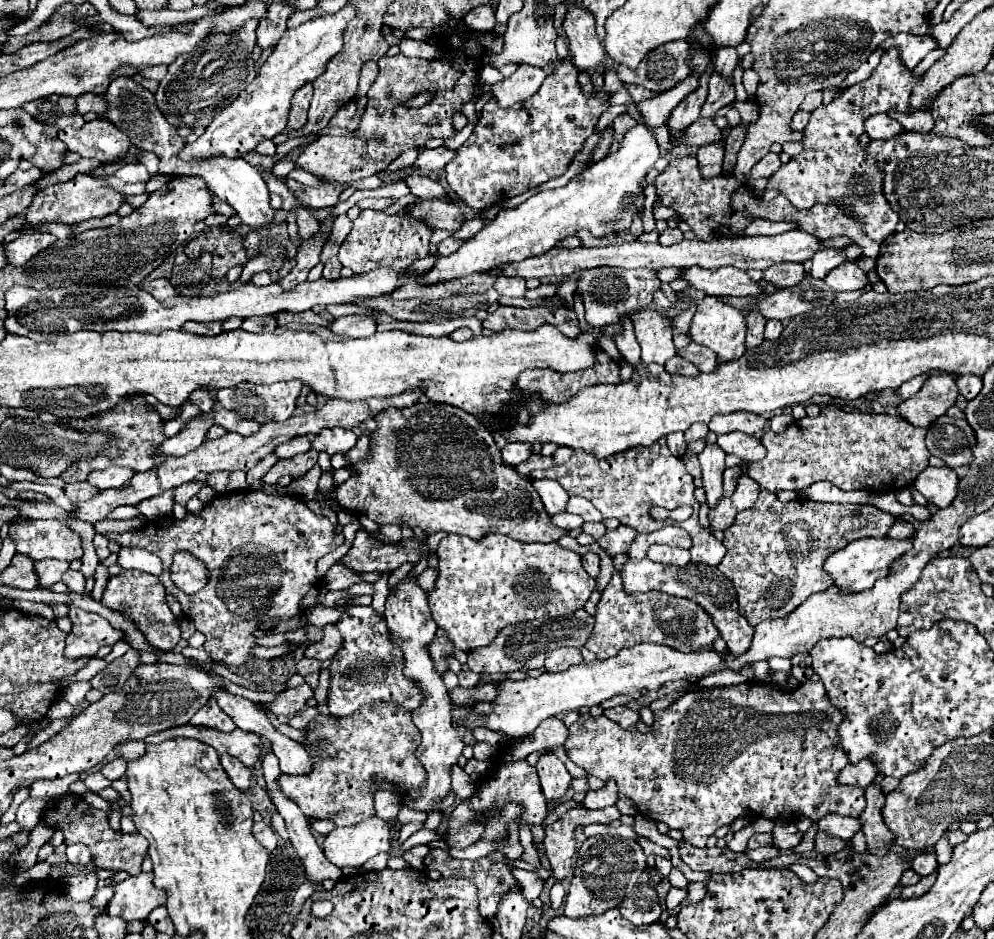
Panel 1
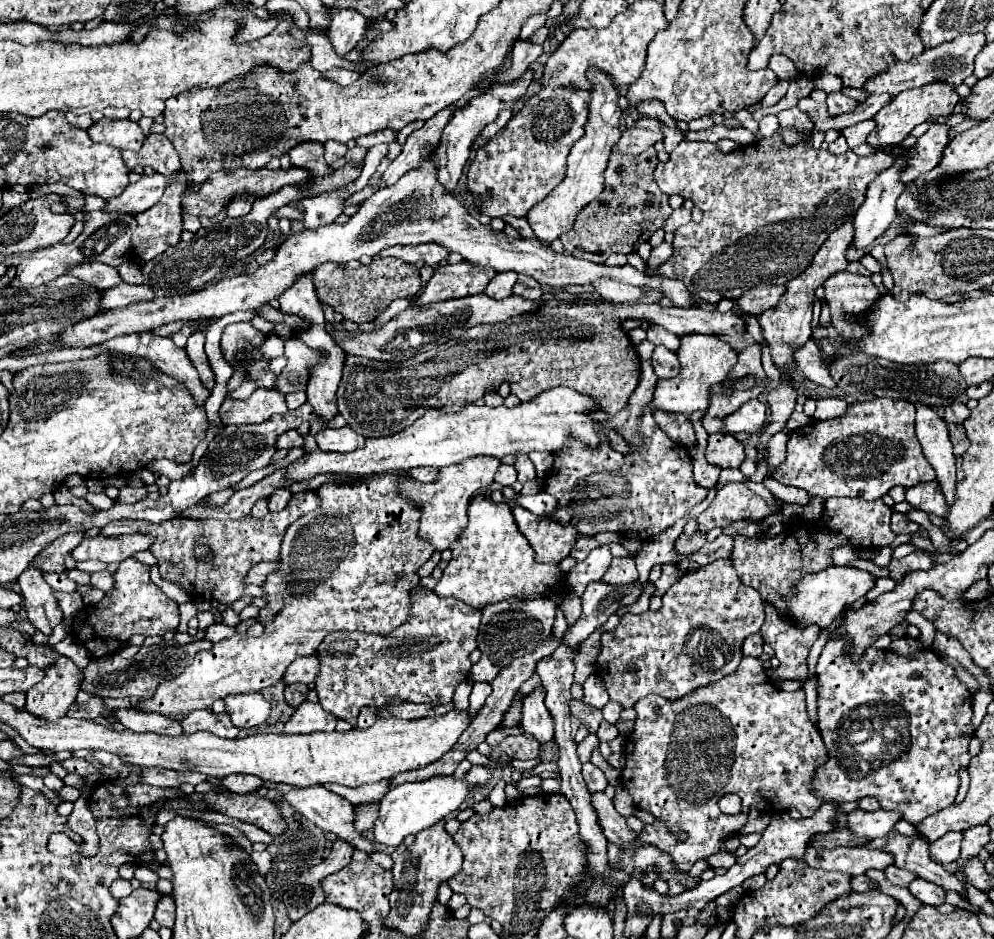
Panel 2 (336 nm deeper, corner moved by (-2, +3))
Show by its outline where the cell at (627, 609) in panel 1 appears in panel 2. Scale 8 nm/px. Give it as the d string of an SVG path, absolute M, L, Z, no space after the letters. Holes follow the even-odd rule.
M718 559L710 565L702 565L698 571L684 573L662 597L658 611L646 611L642 615L626 615L616 629L602 633L600 655L596 659L596 675L604 681L610 699L622 703L622 707L634 707L634 703L650 693L666 699L680 699L692 693L696 687L704 687L730 675L742 659L742 643L748 635L760 631L764 623L764 605L752 587L738 583L738 575L728 559Z

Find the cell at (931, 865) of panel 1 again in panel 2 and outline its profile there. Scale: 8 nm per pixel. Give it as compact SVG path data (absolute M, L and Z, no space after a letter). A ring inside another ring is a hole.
M950 831L942 837L938 837L938 841L930 843L930 857L942 865L948 865L952 861L956 861L960 857L960 845L964 839L964 831Z

